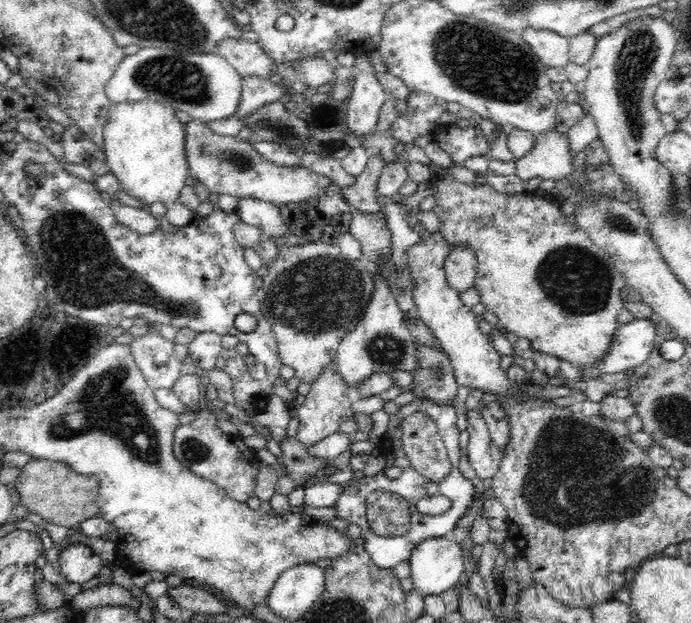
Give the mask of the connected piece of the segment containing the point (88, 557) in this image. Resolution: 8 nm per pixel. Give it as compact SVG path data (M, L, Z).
M68 544L59 557L60 572L68 583L87 586L103 570L102 558L86 544Z

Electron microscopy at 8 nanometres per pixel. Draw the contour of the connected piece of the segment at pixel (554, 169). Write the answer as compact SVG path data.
M558 128L537 134L532 150L518 158L515 175L522 180L546 178L562 180L572 174L574 156L570 150L568 132L560 133Z

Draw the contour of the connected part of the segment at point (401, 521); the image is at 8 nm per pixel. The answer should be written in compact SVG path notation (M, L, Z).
M383 490L369 492L366 500L367 526L383 538L403 535L411 522L411 510L402 496Z

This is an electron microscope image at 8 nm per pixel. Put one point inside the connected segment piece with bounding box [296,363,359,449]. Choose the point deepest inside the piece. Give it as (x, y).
(329, 402)

